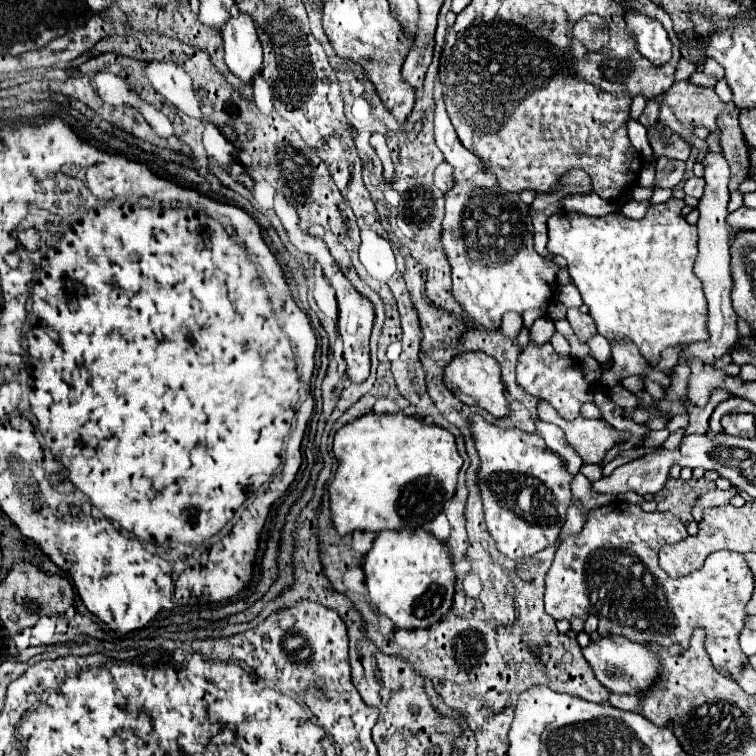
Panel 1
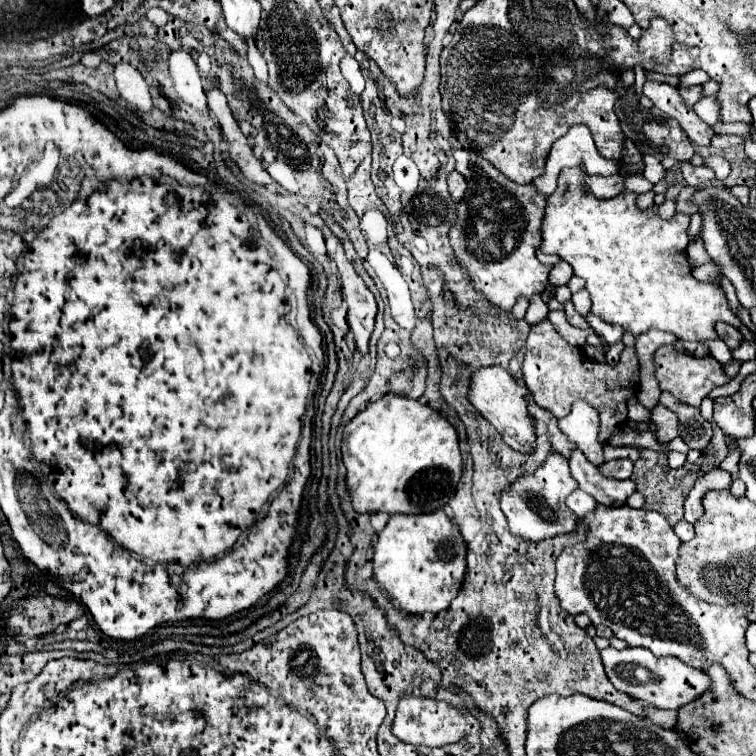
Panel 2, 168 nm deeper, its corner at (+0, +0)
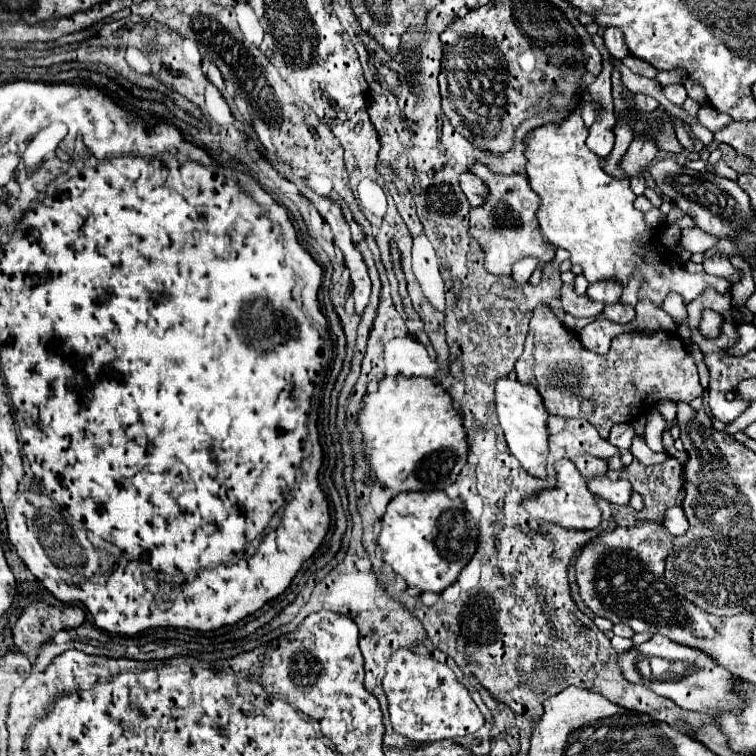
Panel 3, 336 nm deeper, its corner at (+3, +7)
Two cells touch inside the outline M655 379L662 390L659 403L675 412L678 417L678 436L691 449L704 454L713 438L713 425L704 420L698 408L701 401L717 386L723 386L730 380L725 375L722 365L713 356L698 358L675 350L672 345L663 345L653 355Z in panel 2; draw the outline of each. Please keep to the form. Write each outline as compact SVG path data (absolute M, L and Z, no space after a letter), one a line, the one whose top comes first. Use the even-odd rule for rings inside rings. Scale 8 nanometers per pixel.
M663 345L653 355L655 379L659 389L670 392L677 400L692 407L699 407L701 401L717 386L723 386L730 380L725 375L722 365L713 356L698 358L675 350L672 345Z
M661 391L659 403L675 412L678 417L678 436L691 449L700 450L704 454L713 438L713 425L704 420L698 407L683 404L670 394Z

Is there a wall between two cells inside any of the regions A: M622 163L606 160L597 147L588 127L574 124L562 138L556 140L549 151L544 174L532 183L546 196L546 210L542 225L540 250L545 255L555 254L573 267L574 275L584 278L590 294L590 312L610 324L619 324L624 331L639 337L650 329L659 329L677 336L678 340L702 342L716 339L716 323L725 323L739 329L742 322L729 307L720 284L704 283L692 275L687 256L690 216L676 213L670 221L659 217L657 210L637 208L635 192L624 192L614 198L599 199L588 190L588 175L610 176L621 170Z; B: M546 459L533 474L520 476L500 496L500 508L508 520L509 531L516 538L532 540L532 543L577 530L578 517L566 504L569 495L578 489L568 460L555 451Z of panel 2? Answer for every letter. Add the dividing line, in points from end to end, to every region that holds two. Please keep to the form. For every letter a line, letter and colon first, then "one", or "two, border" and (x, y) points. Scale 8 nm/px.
A: two, border (587, 175), (580, 165), (564, 168), (556, 178), (556, 187), (546, 197)
B: one

